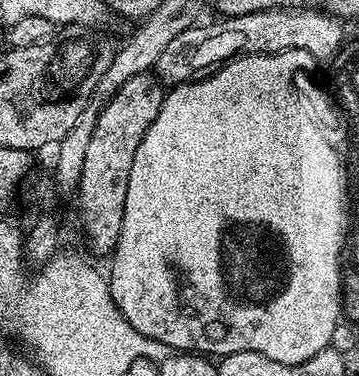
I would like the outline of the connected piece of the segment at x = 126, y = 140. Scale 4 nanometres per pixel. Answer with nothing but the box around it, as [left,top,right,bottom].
[78,74,165,257]

